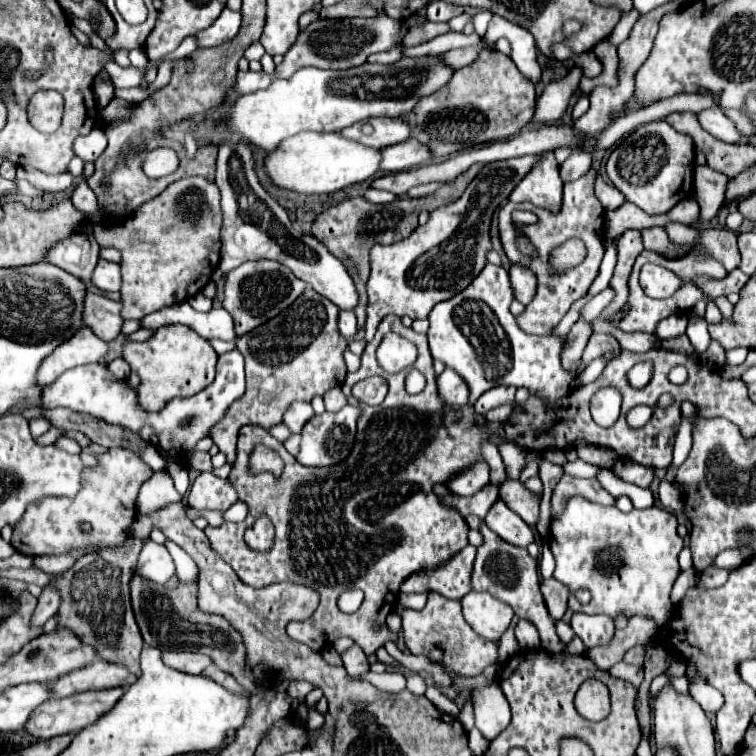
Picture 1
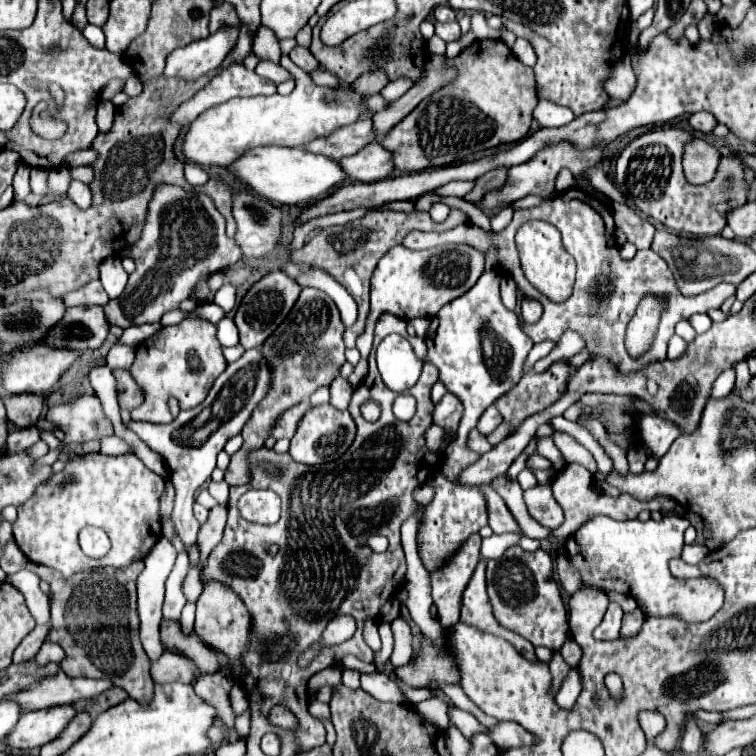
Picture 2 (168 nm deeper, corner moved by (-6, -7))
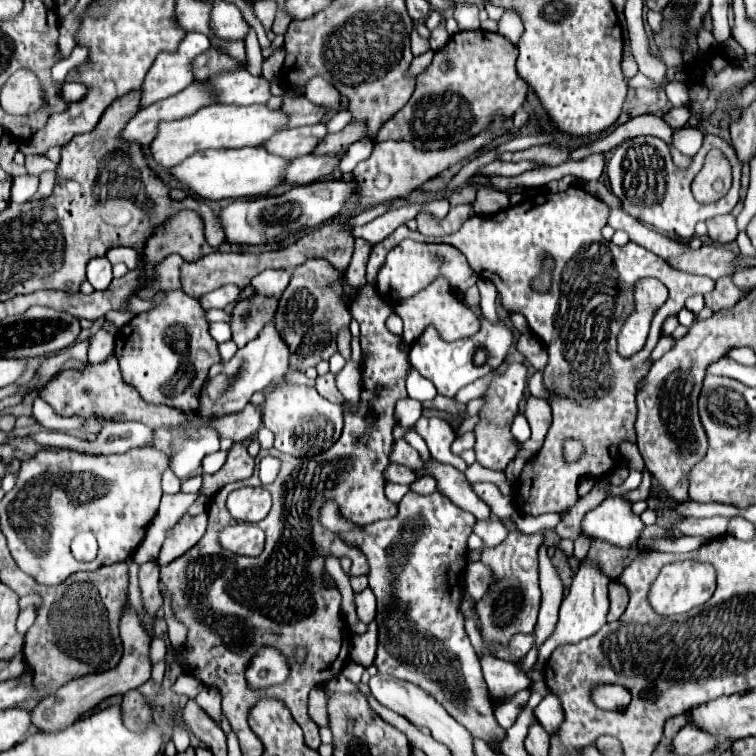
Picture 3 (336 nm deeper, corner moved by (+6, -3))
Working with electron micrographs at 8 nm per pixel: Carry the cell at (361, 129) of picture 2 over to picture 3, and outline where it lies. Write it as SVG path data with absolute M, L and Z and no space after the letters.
M326 124L298 126L288 128L286 132L278 132L268 142L264 142L264 146L268 148L268 152L276 152L278 156L294 160L298 156L312 154L320 144L320 140L324 140L324 136L328 136Z

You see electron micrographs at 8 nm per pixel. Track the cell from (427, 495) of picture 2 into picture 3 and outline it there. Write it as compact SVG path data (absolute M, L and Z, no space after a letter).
M386 484L386 496L388 496L394 504L398 504L408 490L410 490L410 488L408 488L408 486L402 486L402 484Z

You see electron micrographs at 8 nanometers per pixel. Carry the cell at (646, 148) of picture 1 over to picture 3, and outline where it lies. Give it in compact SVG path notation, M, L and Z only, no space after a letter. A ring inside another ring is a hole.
M712 134L704 136L703 145L693 157L692 166L688 170L678 170L672 164L670 150L666 146L666 142L656 138L656 136L636 136L636 138L630 138L630 140L622 142L620 146L616 146L612 150L612 156L608 160L610 188L612 188L612 194L620 198L624 212L628 212L630 216L634 216L640 222L646 222L646 224L658 228L660 232L664 232L668 236L676 236L678 240L692 238L696 222L710 220L710 218L714 218L718 214L732 212L732 208L738 202L740 172L742 172L742 164L738 160L734 148L726 140L722 140L720 136ZM710 148L720 148L728 160L730 160L734 182L732 182L730 192L722 200L718 200L714 204L700 204L700 202L694 200L694 196L690 192L690 184L692 184L694 176L700 172L705 156Z

